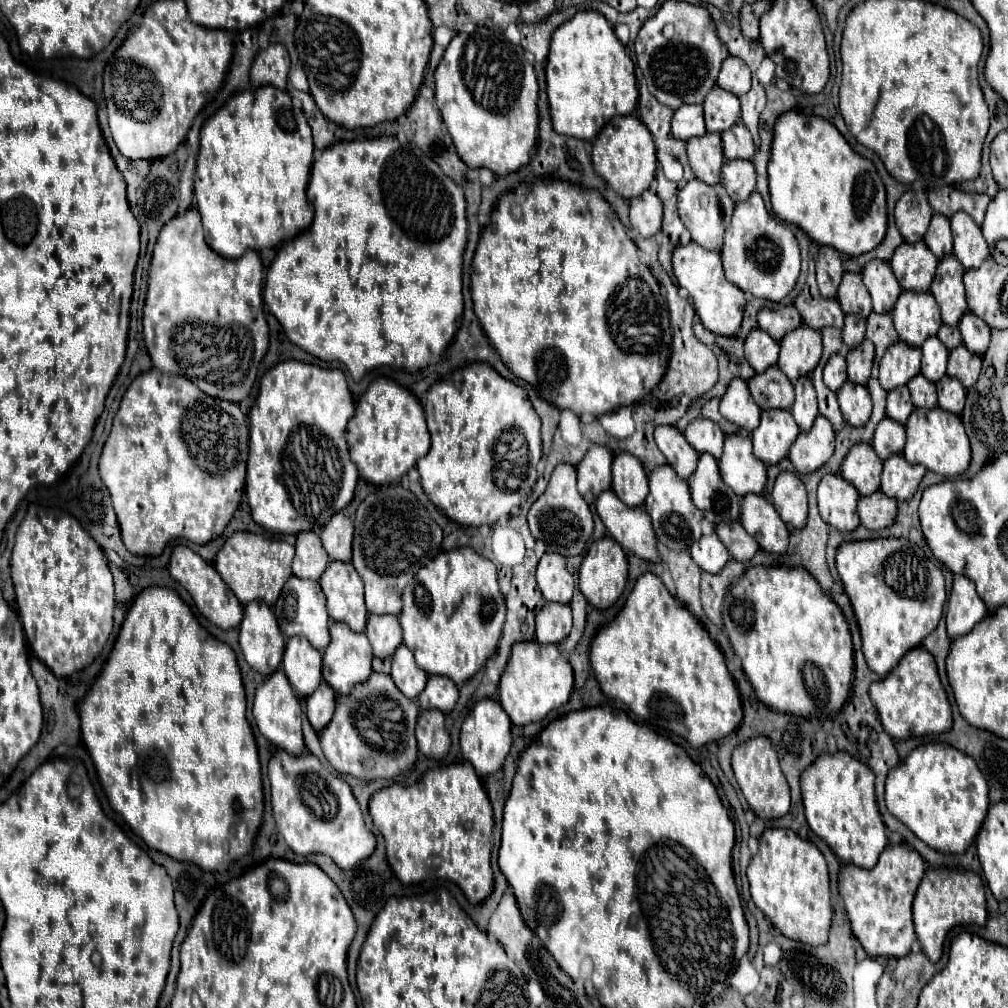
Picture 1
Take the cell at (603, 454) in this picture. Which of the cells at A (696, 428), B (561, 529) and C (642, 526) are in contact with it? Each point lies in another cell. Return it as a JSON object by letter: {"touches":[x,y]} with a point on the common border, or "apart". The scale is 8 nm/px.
{"A":"apart","B":{"touches":[576,485]},"C":{"touches":[602,492]}}

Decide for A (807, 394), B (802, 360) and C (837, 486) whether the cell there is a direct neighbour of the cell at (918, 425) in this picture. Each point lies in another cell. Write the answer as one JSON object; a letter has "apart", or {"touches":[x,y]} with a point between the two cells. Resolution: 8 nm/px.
{"A":"apart","B":"apart","C":"apart"}

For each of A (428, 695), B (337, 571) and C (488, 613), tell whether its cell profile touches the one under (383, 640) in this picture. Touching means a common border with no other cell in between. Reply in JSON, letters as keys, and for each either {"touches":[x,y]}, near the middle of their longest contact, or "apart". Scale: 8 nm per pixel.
{"A":"apart","B":{"touches":[366,622]},"C":{"touches":[401,629]}}

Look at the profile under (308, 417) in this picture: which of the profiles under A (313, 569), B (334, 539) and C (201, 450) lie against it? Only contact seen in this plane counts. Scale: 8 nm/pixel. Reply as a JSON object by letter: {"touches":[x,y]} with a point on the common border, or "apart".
{"A":{"touches":[307,530]},"B":{"touches":[330,519]},"C":{"touches":[248,456]}}

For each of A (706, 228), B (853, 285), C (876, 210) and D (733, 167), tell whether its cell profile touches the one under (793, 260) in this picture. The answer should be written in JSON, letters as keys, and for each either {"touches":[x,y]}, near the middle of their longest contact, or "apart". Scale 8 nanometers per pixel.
{"A":{"touches":[727,226]},"B":"apart","C":{"touches":[782,221]},"D":{"touches":[745,198]}}

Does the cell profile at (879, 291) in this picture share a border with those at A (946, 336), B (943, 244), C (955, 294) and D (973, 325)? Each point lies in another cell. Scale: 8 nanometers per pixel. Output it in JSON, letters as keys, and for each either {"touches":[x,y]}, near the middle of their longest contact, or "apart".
{"A":"apart","B":"apart","C":"apart","D":"apart"}

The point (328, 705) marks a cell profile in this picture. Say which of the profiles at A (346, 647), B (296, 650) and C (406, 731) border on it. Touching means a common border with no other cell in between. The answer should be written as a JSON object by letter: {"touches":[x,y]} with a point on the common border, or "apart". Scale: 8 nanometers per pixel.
{"A":{"touches":[330,686]},"B":{"touches":[315,690]},"C":{"touches":[332,715]}}

